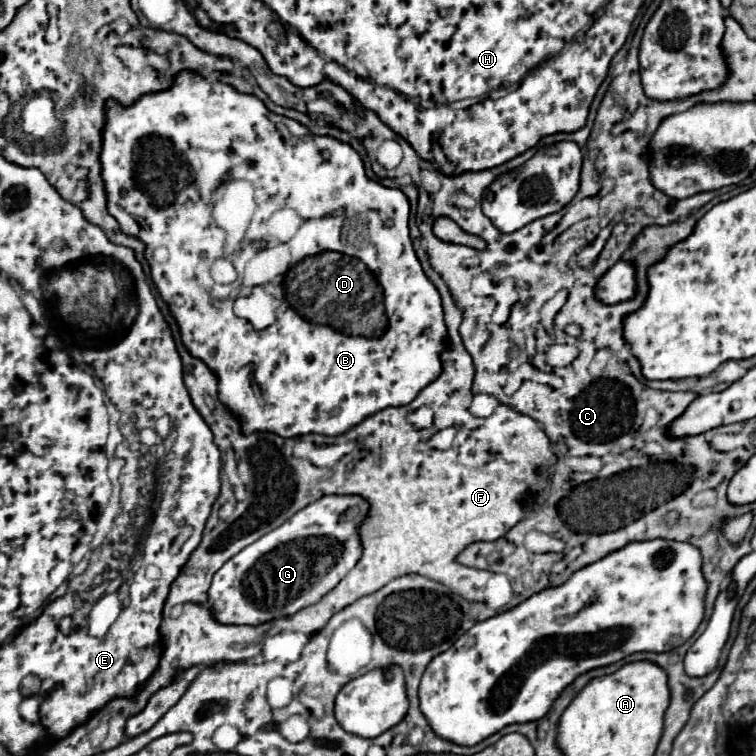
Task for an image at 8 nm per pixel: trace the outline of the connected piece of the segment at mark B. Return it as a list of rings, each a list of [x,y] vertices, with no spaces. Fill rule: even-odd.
[[[181,72],[179,76],[175,76],[175,84],[167,90],[167,92],[155,92],[155,94],[151,94],[151,96],[141,96],[133,106],[127,106],[127,108],[123,108],[119,102],[115,102],[115,100],[107,100],[107,128],[103,130],[103,154],[101,154],[101,162],[103,162],[103,172],[101,172],[101,176],[103,176],[103,180],[105,180],[105,190],[107,190],[107,208],[109,208],[109,212],[117,218],[117,222],[119,222],[119,226],[121,226],[121,230],[123,232],[127,232],[129,236],[137,236],[137,238],[141,238],[145,244],[147,244],[147,262],[149,262],[149,266],[151,266],[151,278],[153,278],[153,282],[155,282],[155,286],[157,286],[157,290],[159,290],[159,294],[161,294],[161,298],[169,304],[169,308],[171,308],[171,312],[173,312],[173,316],[177,318],[177,322],[179,322],[179,328],[181,328],[181,338],[183,338],[183,344],[185,344],[185,348],[195,356],[195,358],[201,358],[211,370],[215,370],[217,372],[217,378],[219,378],[219,398],[221,398],[221,402],[227,406],[227,408],[231,408],[239,418],[241,418],[241,428],[243,428],[243,432],[257,432],[257,430],[267,430],[267,432],[275,432],[275,434],[279,434],[279,436],[283,436],[283,438],[297,438],[297,436],[303,436],[303,434],[309,434],[309,432],[317,432],[317,434],[325,434],[325,436],[337,436],[337,434],[343,434],[343,432],[347,432],[349,428],[353,428],[353,426],[357,426],[363,418],[367,418],[367,416],[371,416],[371,414],[375,414],[375,412],[379,412],[379,410],[383,410],[383,408],[389,408],[389,406],[405,406],[405,404],[409,404],[411,400],[415,400],[415,396],[427,386],[427,384],[431,384],[433,380],[437,380],[437,376],[443,372],[443,362],[441,362],[441,352],[445,352],[445,350],[449,350],[449,340],[447,340],[447,326],[445,326],[445,320],[443,320],[443,306],[441,306],[441,296],[439,296],[439,292],[437,292],[437,288],[431,284],[431,280],[425,276],[425,272],[423,272],[423,268],[421,268],[421,262],[419,262],[419,258],[417,258],[417,254],[415,254],[415,250],[413,250],[413,244],[411,244],[411,238],[409,238],[409,200],[407,200],[407,196],[401,192],[401,190],[397,190],[397,188],[385,188],[385,186],[381,186],[379,182],[375,182],[375,180],[369,180],[367,178],[367,174],[365,174],[365,168],[363,168],[363,162],[361,162],[361,158],[359,158],[359,154],[349,146],[349,144],[343,144],[343,142],[339,142],[339,140],[335,140],[335,138],[329,138],[329,136],[315,136],[315,134],[311,134],[303,124],[299,124],[297,120],[291,120],[291,118],[285,118],[285,116],[279,116],[279,114],[273,114],[273,112],[269,112],[267,108],[265,108],[265,104],[259,100],[259,98],[255,98],[255,96],[251,96],[251,94],[241,94],[241,92],[237,92],[235,88],[231,88],[229,84],[223,84],[223,82],[207,82],[205,78],[201,78],[201,76],[195,76],[195,72]],[[283,206],[289,206],[289,208],[295,208],[297,212],[299,212],[299,216],[301,216],[301,220],[303,220],[303,224],[301,224],[301,228],[299,228],[299,232],[289,240],[289,248],[291,248],[291,256],[293,256],[293,264],[291,264],[291,268],[295,266],[295,262],[299,262],[299,260],[303,260],[305,256],[313,256],[313,254],[319,254],[319,252],[325,252],[325,250],[335,250],[335,252],[341,252],[341,254],[347,254],[347,256],[355,256],[355,258],[359,258],[359,260],[363,260],[365,264],[367,264],[367,268],[371,270],[371,274],[379,280],[379,284],[383,286],[383,294],[385,294],[385,308],[387,308],[387,316],[389,316],[389,330],[387,330],[387,334],[385,336],[381,336],[381,338],[377,338],[377,340],[371,340],[371,338],[355,338],[355,336],[341,336],[339,332],[335,332],[333,328],[329,328],[329,326],[319,326],[319,324],[311,324],[311,322],[307,322],[307,320],[303,320],[301,316],[297,316],[285,302],[277,308],[277,314],[275,314],[275,324],[271,324],[271,326],[267,326],[265,330],[255,330],[253,326],[251,326],[251,322],[247,322],[245,318],[237,318],[235,316],[235,312],[233,312],[233,302],[237,300],[237,298],[241,298],[241,296],[249,296],[251,294],[251,290],[253,290],[253,286],[241,286],[241,288],[229,288],[229,286],[221,286],[221,284],[215,284],[213,282],[213,278],[211,278],[211,267],[215,260],[220,259],[221,257],[225,257],[227,254],[237,254],[240,246],[243,245],[245,248],[249,248],[249,244],[253,244],[253,242],[267,242],[269,238],[267,238],[267,234],[265,234],[265,220],[267,220],[267,216],[271,214],[271,212],[275,212],[275,210],[279,210],[279,208],[283,208]],[[137,218],[145,218],[145,222],[149,224],[149,226],[145,226],[145,224],[139,224],[139,220]],[[221,240],[223,240],[223,246],[219,246],[219,248],[223,248],[221,252],[225,254],[225,256],[221,256],[219,254],[219,248],[217,248],[217,244],[221,244]],[[157,248],[163,248],[163,262],[159,262],[157,260],[157,256],[155,256],[155,250]]]

